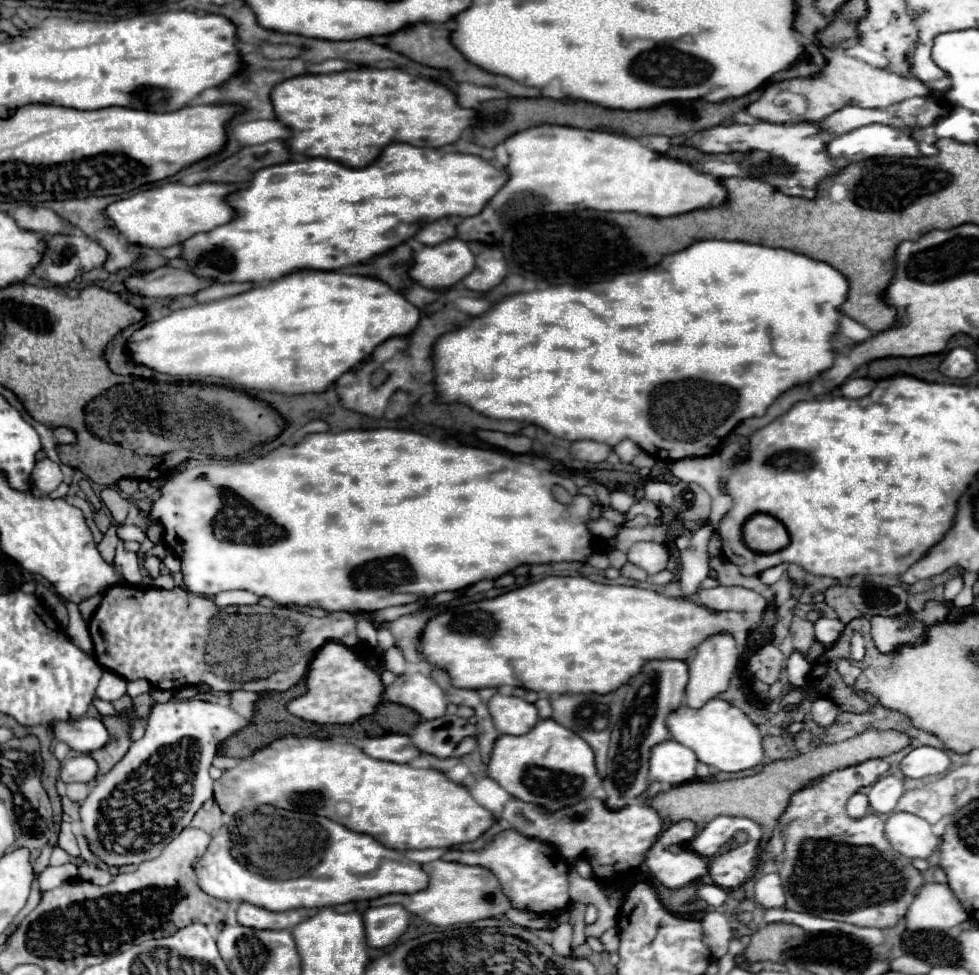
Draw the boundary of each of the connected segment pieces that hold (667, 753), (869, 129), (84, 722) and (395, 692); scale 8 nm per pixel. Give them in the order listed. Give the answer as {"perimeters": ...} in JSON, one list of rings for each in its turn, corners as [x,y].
{"perimeters":[[[[668,740],[652,748],[650,756],[650,780],[664,782],[670,786],[686,784],[696,780],[696,754],[680,742]]],[[[870,124],[834,138],[828,144],[828,154],[844,162],[860,162],[876,156],[892,158],[922,156],[918,142],[912,138],[908,130],[884,124]]],[[[80,718],[80,720],[70,720],[68,724],[52,722],[50,728],[54,730],[54,736],[62,742],[66,742],[74,752],[86,754],[86,752],[96,752],[104,748],[110,740],[110,732],[104,726],[102,720],[98,718]]],[[[402,674],[386,688],[386,698],[416,710],[424,720],[434,720],[446,712],[446,696],[442,688],[426,674]]]]}

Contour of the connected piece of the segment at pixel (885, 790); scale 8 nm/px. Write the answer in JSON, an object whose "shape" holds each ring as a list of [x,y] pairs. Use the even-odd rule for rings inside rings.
{"shape":[[[896,774],[882,776],[868,790],[868,800],[870,800],[872,812],[876,812],[876,814],[890,814],[890,812],[894,812],[902,792],[904,792],[904,780],[900,776],[896,776]]]}

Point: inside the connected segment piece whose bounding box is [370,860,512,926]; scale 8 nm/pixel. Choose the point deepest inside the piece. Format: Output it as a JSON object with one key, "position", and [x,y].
{"position":[457,894]}

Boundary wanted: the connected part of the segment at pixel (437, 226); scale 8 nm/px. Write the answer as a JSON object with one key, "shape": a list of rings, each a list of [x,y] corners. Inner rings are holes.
{"shape":[[[442,218],[438,222],[432,222],[432,224],[426,224],[418,234],[416,234],[416,240],[420,244],[426,244],[426,246],[436,246],[436,244],[442,244],[450,238],[456,236],[456,224],[452,218]]]}

